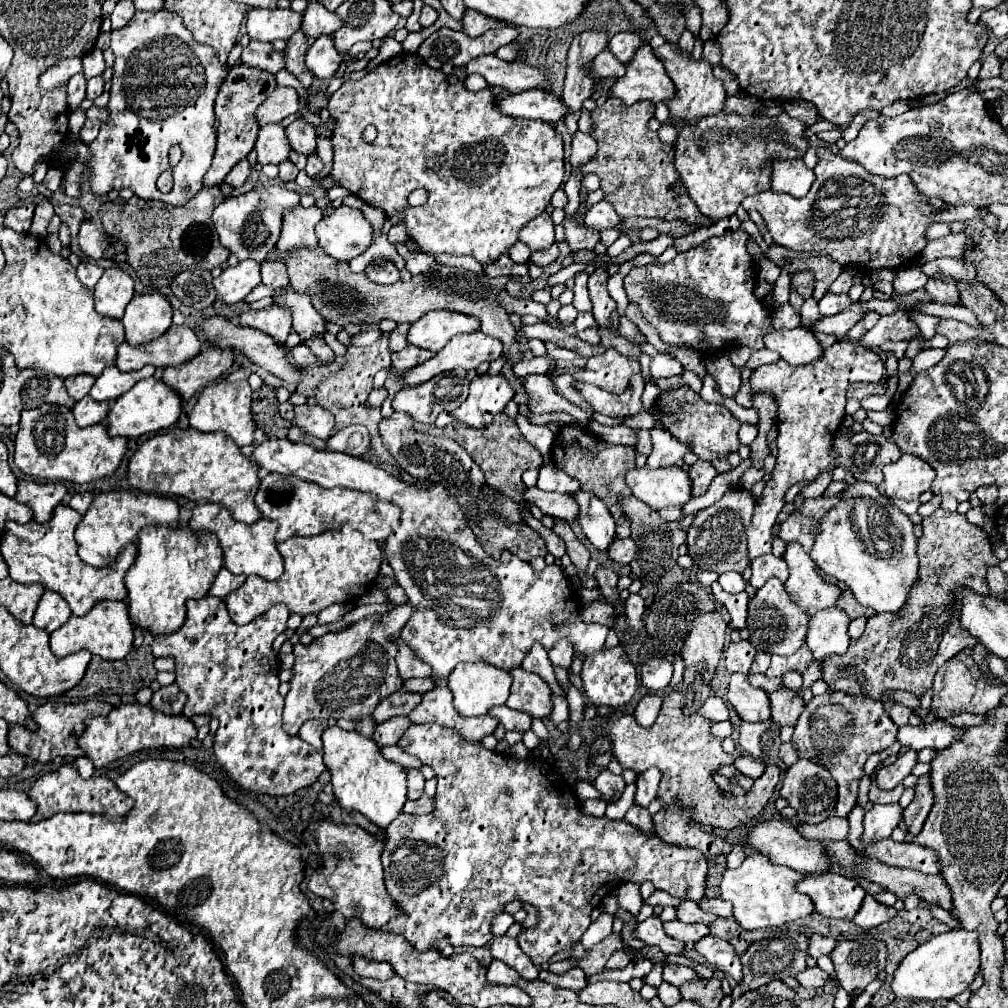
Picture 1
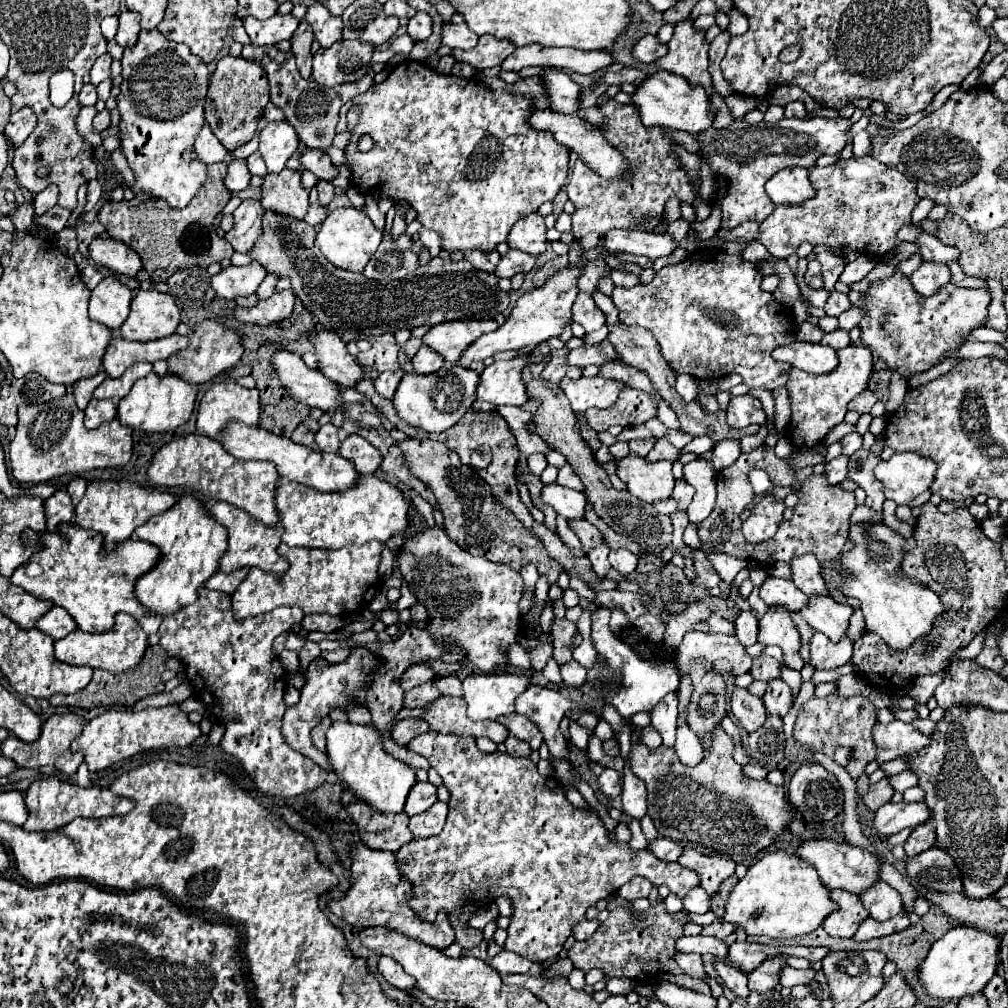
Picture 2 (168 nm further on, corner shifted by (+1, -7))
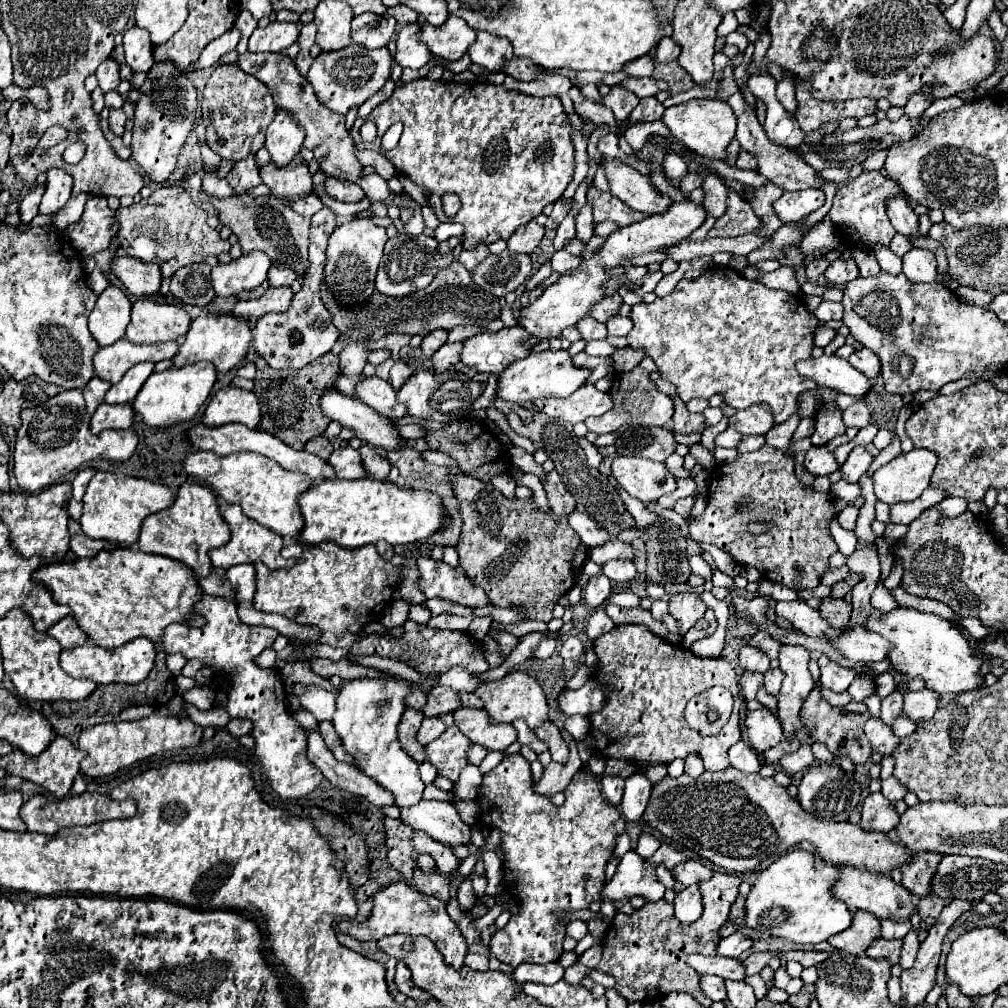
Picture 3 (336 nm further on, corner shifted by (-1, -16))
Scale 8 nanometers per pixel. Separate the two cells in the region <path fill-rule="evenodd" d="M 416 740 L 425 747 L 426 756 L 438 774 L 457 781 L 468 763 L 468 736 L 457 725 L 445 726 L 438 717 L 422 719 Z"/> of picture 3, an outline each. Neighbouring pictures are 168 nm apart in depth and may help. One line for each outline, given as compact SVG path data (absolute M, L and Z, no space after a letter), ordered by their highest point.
M424 717L420 724L420 730L417 733L416 740L425 747L427 744L430 744L432 740L442 736L446 728L447 726L445 726L438 717Z
M453 725L447 727L442 736L432 740L424 749L438 774L455 782L468 763L468 744L468 736L463 734L457 725Z

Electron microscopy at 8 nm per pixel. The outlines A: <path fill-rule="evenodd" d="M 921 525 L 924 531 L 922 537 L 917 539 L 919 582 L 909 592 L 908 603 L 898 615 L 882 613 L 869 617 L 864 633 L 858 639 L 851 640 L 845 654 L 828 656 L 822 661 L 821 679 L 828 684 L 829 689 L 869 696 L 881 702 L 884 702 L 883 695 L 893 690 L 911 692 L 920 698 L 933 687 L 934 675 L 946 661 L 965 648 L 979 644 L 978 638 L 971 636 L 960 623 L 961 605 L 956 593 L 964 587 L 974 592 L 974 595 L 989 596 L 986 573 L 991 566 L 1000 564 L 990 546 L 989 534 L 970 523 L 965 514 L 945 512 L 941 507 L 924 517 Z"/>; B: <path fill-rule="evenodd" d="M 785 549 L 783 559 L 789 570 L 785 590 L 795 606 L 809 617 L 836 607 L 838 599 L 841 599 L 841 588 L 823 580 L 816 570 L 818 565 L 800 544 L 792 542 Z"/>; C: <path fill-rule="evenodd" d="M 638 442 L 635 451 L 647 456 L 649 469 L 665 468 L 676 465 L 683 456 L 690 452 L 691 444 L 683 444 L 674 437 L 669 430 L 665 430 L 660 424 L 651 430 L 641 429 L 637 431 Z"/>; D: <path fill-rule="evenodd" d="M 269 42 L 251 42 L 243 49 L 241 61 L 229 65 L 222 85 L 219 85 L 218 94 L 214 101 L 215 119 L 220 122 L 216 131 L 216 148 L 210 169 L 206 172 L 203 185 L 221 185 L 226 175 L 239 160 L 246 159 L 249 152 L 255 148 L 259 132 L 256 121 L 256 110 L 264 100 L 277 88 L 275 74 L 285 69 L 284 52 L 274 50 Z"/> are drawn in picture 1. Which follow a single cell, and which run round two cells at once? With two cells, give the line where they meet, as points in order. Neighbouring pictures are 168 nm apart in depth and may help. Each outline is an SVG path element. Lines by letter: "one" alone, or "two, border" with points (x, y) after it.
A: one
B: one
C: two, border (649, 430), (652, 445), (649, 456)
D: two, border (240, 62), (254, 65), (273, 75)

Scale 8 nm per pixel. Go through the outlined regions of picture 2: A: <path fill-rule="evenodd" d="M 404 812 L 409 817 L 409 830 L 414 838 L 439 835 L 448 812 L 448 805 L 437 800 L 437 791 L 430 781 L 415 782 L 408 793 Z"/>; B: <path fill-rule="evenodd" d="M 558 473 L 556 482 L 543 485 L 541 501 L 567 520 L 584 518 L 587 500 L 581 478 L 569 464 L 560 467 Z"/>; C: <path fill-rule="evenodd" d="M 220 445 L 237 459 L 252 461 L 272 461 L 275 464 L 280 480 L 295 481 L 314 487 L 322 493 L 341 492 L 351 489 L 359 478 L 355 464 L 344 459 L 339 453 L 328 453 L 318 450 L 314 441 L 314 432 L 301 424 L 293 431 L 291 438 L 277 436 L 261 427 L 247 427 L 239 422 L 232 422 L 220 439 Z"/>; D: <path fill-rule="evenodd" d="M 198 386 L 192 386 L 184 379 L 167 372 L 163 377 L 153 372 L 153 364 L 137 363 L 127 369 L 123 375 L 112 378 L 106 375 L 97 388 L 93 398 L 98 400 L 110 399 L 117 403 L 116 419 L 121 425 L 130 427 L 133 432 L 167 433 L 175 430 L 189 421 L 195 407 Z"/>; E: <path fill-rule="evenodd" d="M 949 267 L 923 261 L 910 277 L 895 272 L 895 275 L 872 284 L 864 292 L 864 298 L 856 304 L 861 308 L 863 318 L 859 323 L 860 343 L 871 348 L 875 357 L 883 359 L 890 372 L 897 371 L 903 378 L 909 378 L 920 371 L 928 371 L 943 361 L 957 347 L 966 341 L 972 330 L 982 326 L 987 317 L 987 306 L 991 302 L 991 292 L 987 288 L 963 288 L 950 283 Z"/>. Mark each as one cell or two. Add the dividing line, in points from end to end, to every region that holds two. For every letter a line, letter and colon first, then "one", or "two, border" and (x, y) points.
A: two, border (437, 800), (426, 810), (410, 816)
B: two, border (555, 482), (569, 487), (583, 491)
C: two, border (290, 440), (304, 445), (317, 450)
D: two, border (152, 372), (140, 378), (130, 388), (129, 392), (116, 402)
E: two, border (909, 277), (912, 286), (925, 296), (935, 294), (949, 282)

